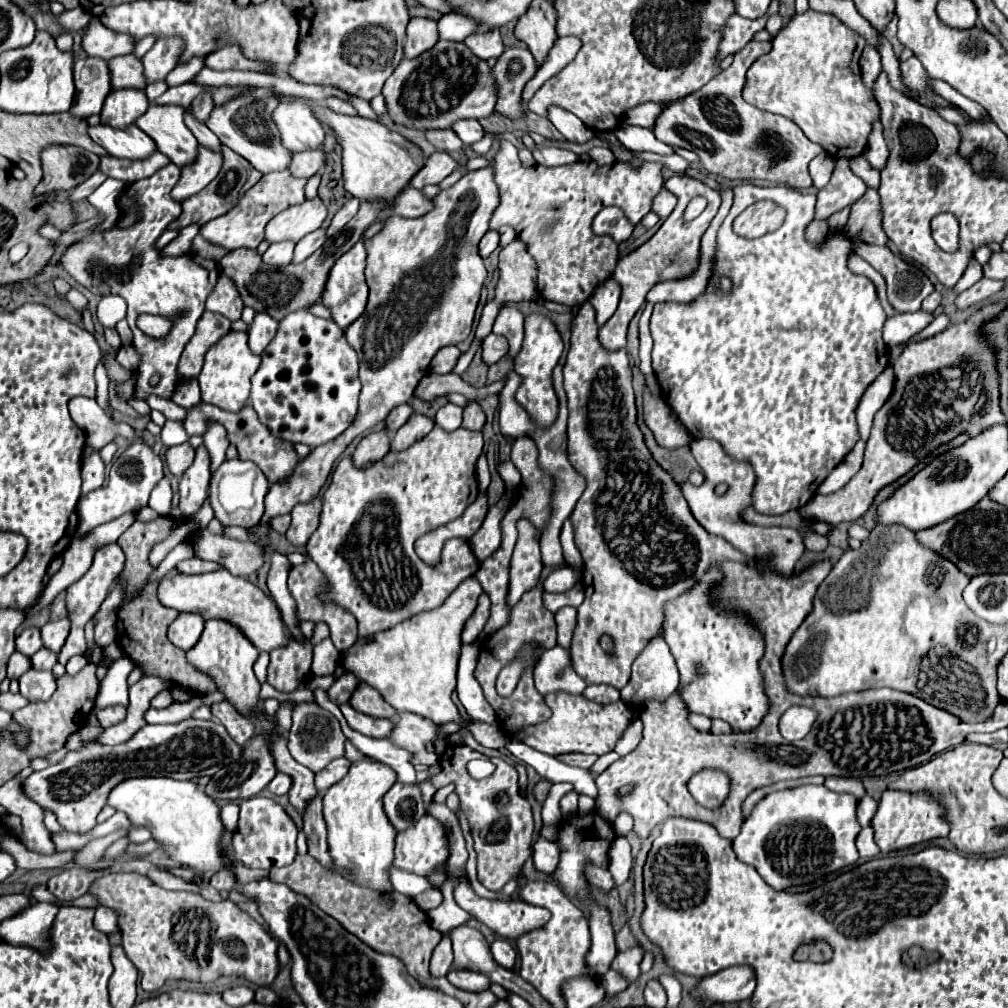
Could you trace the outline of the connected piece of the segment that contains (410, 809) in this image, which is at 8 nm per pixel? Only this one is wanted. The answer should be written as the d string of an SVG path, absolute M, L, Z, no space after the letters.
M396 782L384 796L384 812L396 832L410 828L418 816L422 816L422 794L418 786L406 786Z

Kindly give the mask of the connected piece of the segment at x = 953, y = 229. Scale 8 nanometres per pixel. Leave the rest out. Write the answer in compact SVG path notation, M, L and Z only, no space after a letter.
M938 214L932 220L932 238L940 248L958 248L958 220L952 214Z

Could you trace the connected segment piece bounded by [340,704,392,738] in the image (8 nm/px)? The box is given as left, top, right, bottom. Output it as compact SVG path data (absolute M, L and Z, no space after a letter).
M342 704L340 706L348 726L364 736L370 736L370 738L386 738L388 732L392 730L392 722L390 720L380 720L380 718L372 718L372 716L366 716L366 714L360 714L356 712L350 704Z

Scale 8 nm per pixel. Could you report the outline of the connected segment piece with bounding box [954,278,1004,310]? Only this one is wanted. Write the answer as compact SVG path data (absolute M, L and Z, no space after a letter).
M982 278L972 288L960 292L956 296L956 300L954 300L954 306L956 306L956 310L966 310L966 308L970 308L974 304L986 302L988 298L992 298L994 294L998 294L1002 288L1004 288L1004 280L988 280L988 278Z

